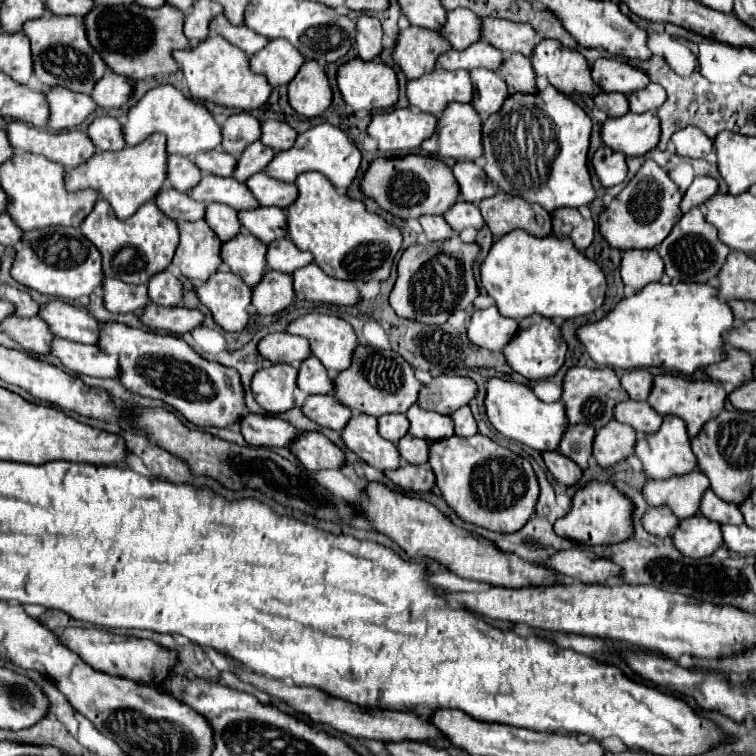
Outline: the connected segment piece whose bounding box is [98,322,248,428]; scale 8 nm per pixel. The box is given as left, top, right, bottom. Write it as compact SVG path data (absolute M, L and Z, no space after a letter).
M106 322L100 330L98 346L106 354L118 354L120 382L130 392L166 402L198 428L228 428L240 424L240 418L248 414L240 374L218 362L204 360L178 336Z

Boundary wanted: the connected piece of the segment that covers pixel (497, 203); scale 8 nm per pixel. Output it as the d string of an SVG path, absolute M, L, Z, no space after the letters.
M504 192L482 200L478 208L496 238L512 230L526 230L540 238L550 236L552 232L552 214L548 214L542 206L528 204L526 200Z

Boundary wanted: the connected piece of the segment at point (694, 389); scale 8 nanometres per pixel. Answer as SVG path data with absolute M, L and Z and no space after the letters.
M664 374L664 376L654 378L654 388L648 398L648 404L662 416L670 414L670 416L682 418L688 426L688 434L694 438L694 434L700 432L708 420L716 418L724 410L726 398L728 398L726 390L712 380L690 380L690 378L682 378L682 376Z

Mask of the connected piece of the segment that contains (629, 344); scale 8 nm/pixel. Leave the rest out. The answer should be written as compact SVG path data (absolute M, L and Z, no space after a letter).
M648 284L642 292L624 298L618 306L596 324L586 324L578 330L580 342L586 346L590 358L598 366L610 366L616 370L634 370L634 368L664 368L676 370L684 376L692 376L696 370L704 370L710 364L716 364L726 358L724 352L724 334L734 328L734 314L726 302L716 294L712 284Z

